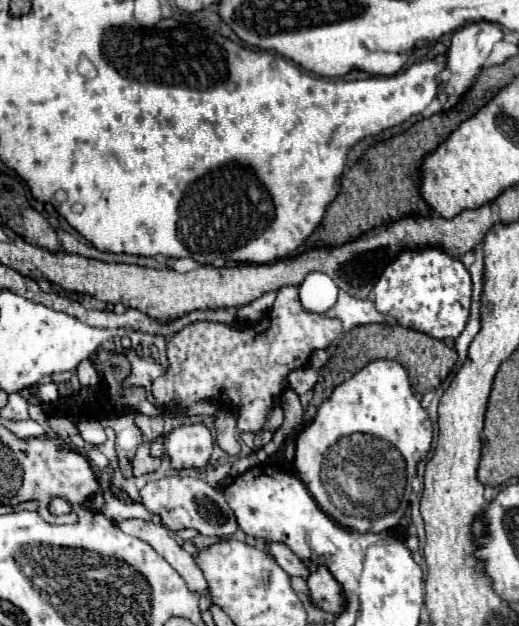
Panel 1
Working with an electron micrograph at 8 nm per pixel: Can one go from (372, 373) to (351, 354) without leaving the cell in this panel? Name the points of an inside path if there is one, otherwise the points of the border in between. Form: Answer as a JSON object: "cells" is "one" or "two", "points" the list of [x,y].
{"cells":"two","points":[[333,391],[339,384],[352,378],[364,365],[373,360],[380,359],[396,360],[399,364],[405,366],[408,370],[411,384]]}

